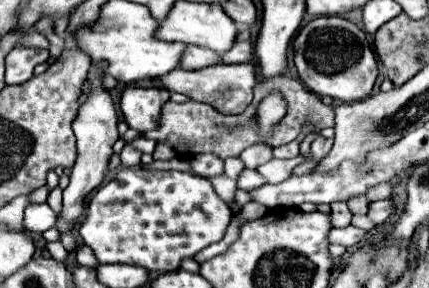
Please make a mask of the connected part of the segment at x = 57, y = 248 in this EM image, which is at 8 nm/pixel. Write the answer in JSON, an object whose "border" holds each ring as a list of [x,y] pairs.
{"border":[[[60,240],[55,242],[50,242],[47,244],[46,247],[52,258],[56,259],[59,262],[65,262],[68,252],[64,248]]]}

